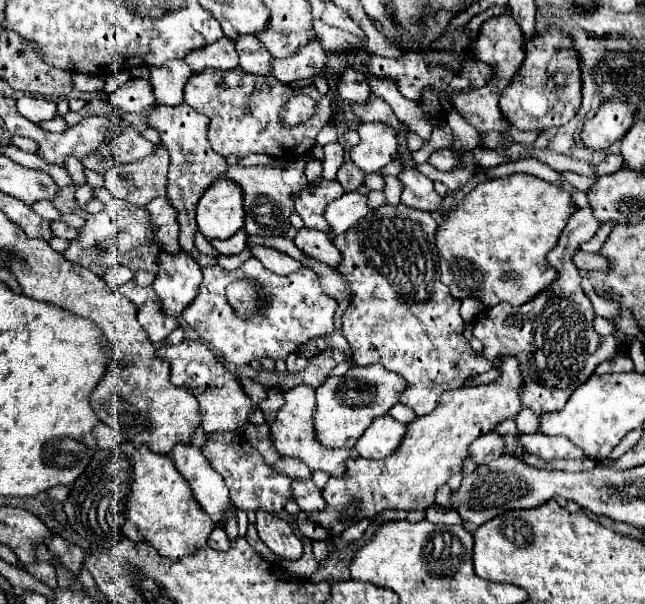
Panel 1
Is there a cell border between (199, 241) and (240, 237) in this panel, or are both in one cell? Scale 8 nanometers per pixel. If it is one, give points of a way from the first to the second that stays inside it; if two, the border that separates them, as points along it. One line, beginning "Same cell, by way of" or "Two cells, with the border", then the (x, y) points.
Two cells, with the border (210, 241), (211, 246), (213, 246), (213, 248), (215, 248), (215, 250), (218, 250), (221, 254)

